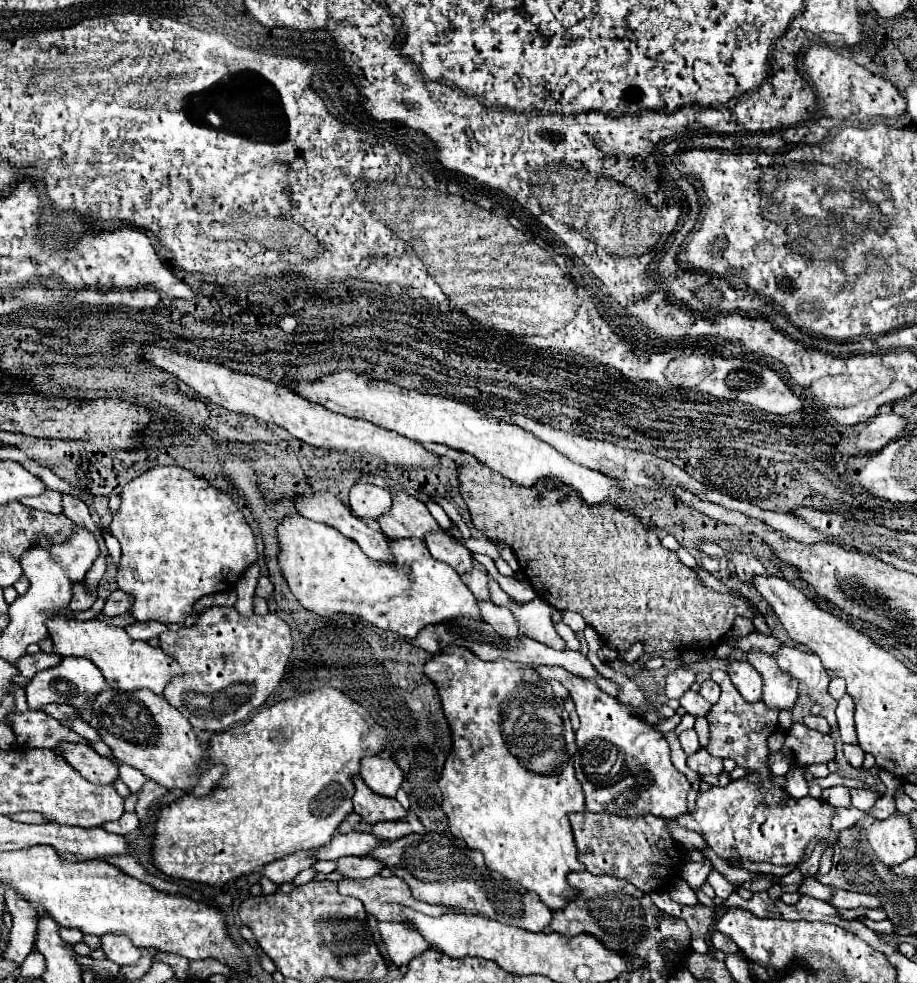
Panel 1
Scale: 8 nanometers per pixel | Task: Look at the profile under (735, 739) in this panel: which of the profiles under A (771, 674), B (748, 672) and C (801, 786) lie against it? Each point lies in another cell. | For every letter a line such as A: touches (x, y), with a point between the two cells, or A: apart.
A: touches (768, 706)
B: touches (739, 691)
C: touches (793, 796)

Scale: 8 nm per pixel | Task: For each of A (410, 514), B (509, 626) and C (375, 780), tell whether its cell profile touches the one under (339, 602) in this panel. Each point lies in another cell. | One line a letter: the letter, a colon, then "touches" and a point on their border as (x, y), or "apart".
A: touches (405, 537)
B: touches (478, 609)
C: apart

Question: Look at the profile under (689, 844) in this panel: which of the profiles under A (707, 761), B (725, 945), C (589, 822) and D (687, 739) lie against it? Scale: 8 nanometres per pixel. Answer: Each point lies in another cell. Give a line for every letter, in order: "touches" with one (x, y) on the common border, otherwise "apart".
A: apart
B: apart
C: touches (673, 838)
D: apart

